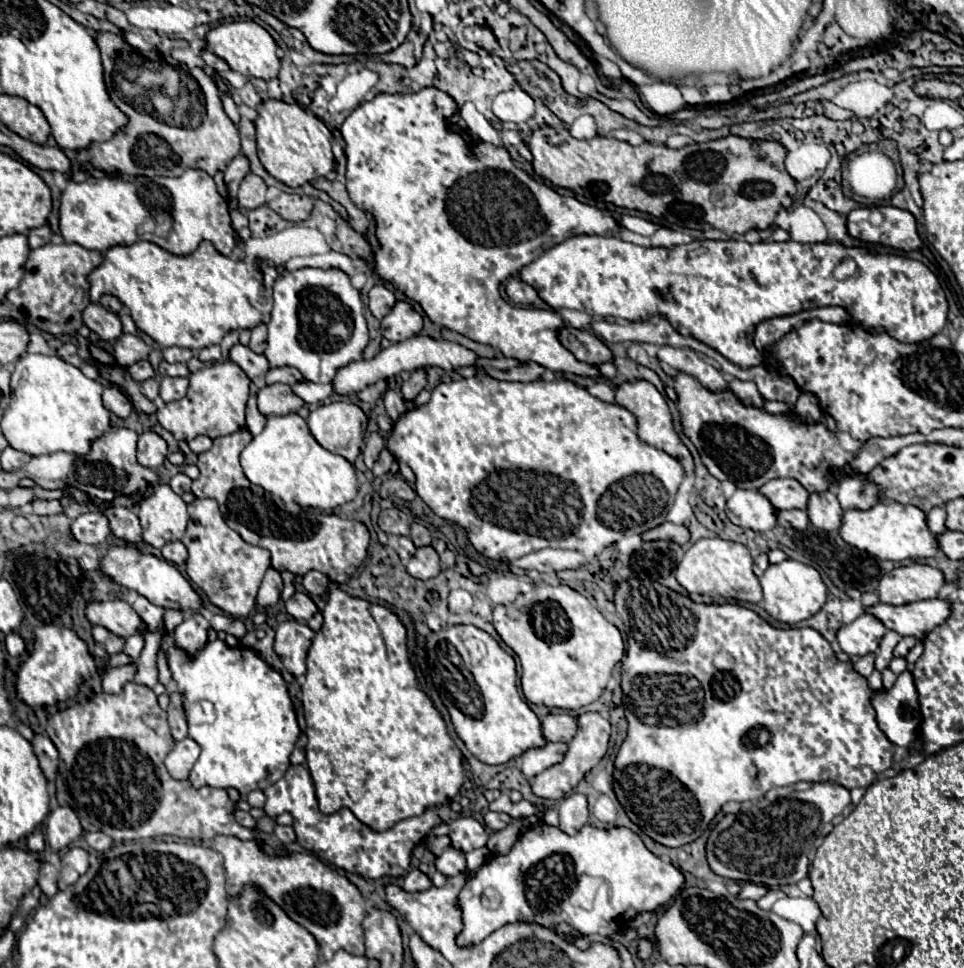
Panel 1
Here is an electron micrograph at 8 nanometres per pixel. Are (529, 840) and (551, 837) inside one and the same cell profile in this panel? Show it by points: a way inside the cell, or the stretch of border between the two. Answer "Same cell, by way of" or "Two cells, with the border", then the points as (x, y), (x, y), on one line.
Same cell, by way of (541, 843)

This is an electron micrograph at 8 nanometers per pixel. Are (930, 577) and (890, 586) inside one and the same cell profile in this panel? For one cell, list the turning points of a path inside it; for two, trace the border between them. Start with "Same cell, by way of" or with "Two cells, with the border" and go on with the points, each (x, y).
Same cell, by way of (912, 585)

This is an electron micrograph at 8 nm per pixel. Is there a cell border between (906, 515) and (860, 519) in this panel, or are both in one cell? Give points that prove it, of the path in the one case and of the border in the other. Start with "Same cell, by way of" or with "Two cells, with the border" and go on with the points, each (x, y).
Same cell, by way of (882, 534)

